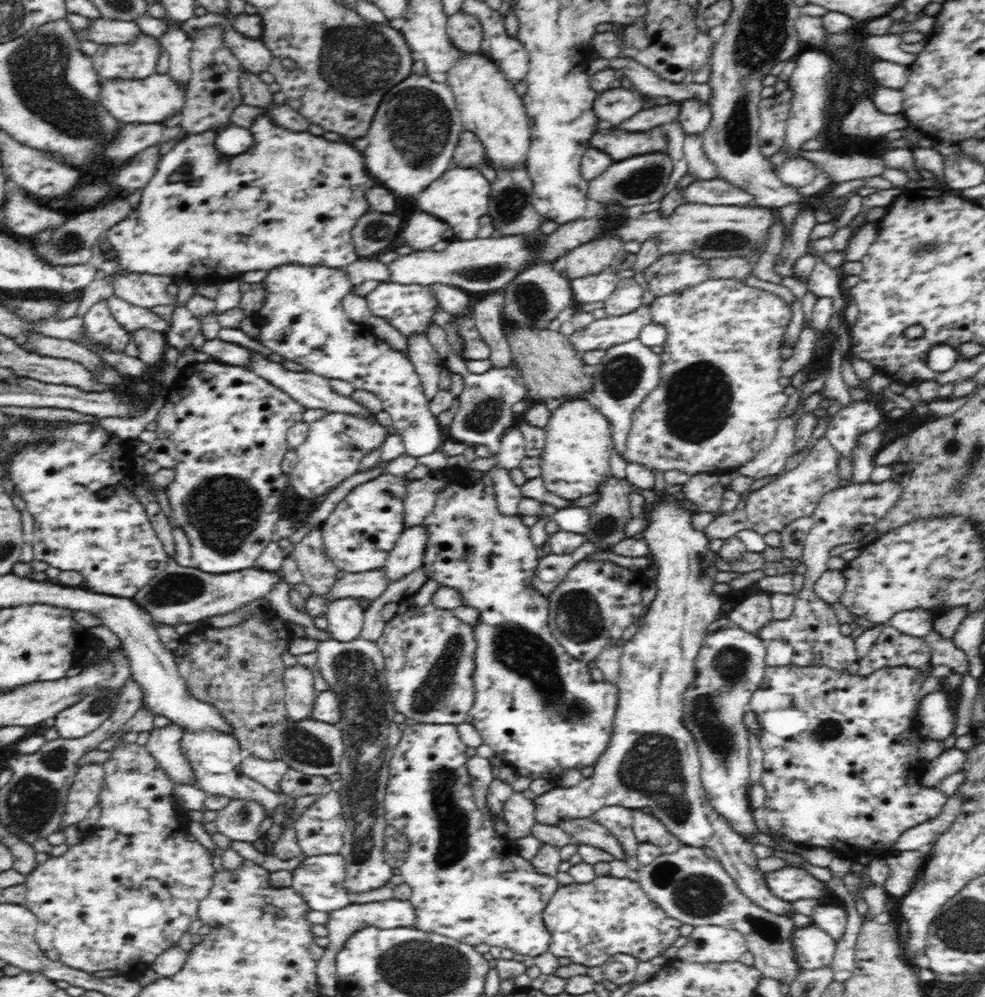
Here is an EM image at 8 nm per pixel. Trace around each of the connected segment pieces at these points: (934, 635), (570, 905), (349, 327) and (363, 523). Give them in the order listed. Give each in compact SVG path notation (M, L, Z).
M935 629L930 630L925 641L931 651L931 664L938 666L944 664L951 668L952 672L964 674L969 672L968 658L962 649L954 645L951 639L944 639Z
M609 874L596 877L586 884L560 885L548 902L543 918L546 929L551 935L547 951L558 959L569 958L572 963L588 968L605 967L607 960L615 954L628 954L640 962L647 962L661 956L664 950L672 947L681 937L682 924L678 920L669 918L661 907L650 900L650 897L642 891L639 881L616 878Z
M284 264L268 271L262 288L267 295L253 319L262 328L262 342L270 350L317 375L347 380L356 389L376 394L392 417L391 426L402 436L406 455L417 458L439 451L442 432L437 416L429 409L420 377L407 354L392 349L368 325L351 321L343 311L341 300L351 289L345 267Z
M384 472L374 480L354 488L320 524L326 555L341 573L383 569L396 541L405 529L403 504L408 492L406 486L406 478Z

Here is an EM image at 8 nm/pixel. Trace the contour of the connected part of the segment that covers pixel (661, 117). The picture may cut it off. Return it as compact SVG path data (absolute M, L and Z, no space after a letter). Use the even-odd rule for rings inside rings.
M672 101L667 105L658 105L650 109L642 109L632 118L616 125L615 128L621 128L626 132L644 132L657 126L668 127L671 122L677 120L680 114L681 101Z

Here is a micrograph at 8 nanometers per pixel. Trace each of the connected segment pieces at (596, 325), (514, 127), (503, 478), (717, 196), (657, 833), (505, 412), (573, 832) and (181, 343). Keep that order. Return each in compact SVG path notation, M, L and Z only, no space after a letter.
M642 305L630 314L596 319L585 329L568 337L573 348L582 354L588 350L608 350L611 346L637 339L642 328L650 323L650 307Z
M480 52L465 53L462 59L452 64L447 83L452 89L459 108L464 130L473 132L484 145L487 163L495 170L512 170L517 164L525 164L531 145L531 132L523 100L492 59Z
M492 468L488 470L487 476L494 482L498 511L506 516L518 515L519 504L524 495L520 487L512 482L509 471L504 468Z
M720 178L696 179L681 190L681 195L688 203L709 204L710 206L754 205L752 195Z
M636 809L632 812L632 816L632 830L639 843L655 844L664 855L672 854L684 845L654 815L648 815L642 813L642 809Z
M514 364L504 368L492 367L482 374L470 373L462 367L460 373L463 376L464 390L458 396L460 404L450 425L450 436L453 441L468 446L490 448L491 458L491 454L496 455L500 451L502 435L512 427L515 416L513 404L527 398L527 384Z
M591 817L583 819L564 819L557 824L569 834L574 845L587 844L612 853L614 858L625 860L625 854L616 837Z
M177 306L172 312L170 325L165 332L167 346L173 346L181 352L191 344L196 334L201 332L201 319L196 318L186 306Z

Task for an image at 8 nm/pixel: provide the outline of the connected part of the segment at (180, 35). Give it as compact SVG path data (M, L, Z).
M172 25L167 33L158 40L159 46L164 48L169 54L170 70L167 73L180 85L186 88L192 79L192 68L190 65L190 51L193 47L193 40L190 39L188 33L182 30L180 25Z

